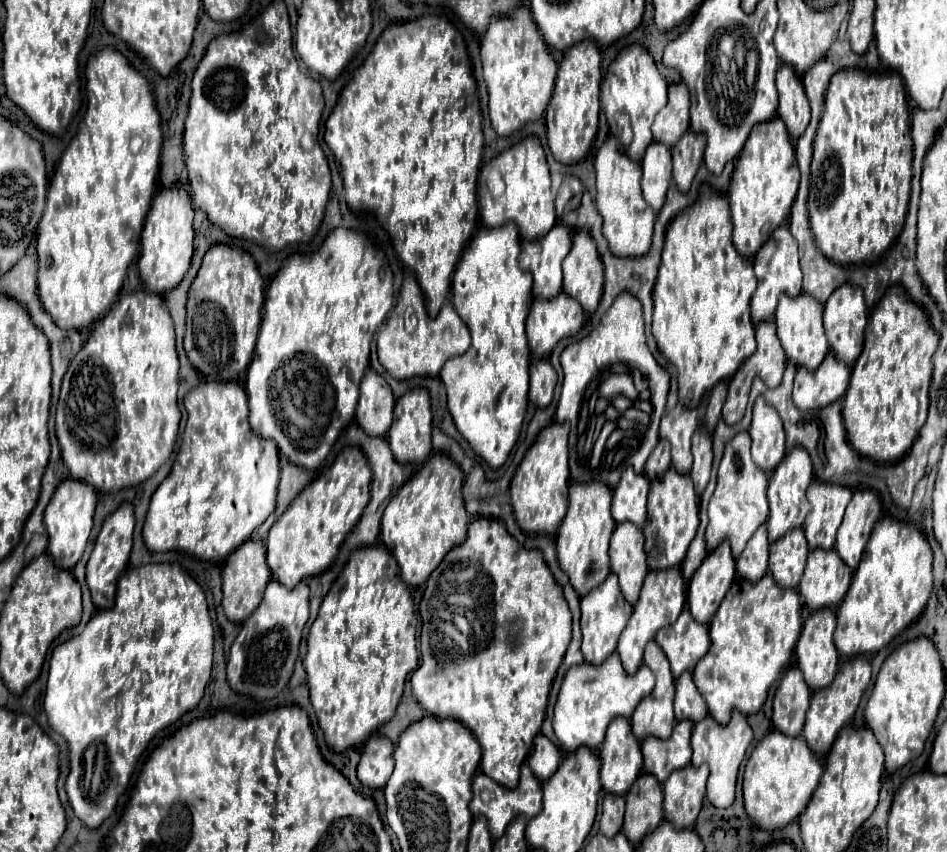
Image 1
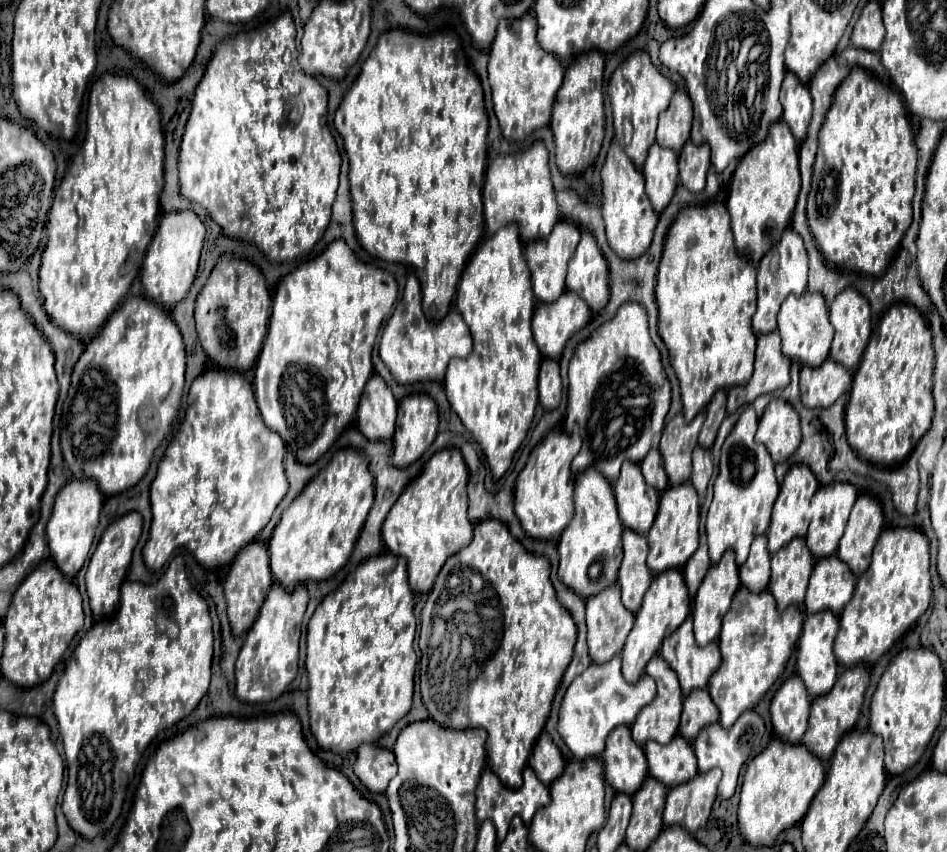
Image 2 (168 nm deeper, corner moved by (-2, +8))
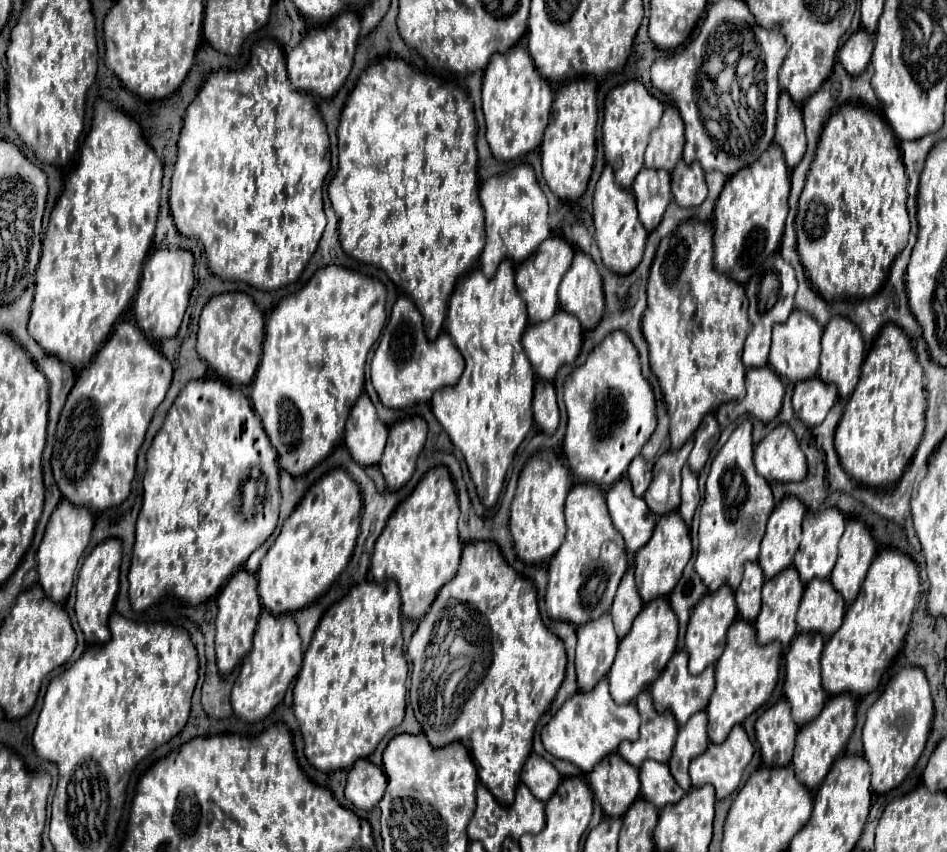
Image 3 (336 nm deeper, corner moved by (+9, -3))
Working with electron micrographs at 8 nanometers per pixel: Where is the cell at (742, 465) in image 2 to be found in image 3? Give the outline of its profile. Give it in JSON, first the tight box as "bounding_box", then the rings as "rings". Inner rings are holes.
{"bounding_box":[694,419,774,591],"rings":[[[746,419],[734,429],[730,439],[716,453],[700,509],[700,545],[694,569],[710,591],[716,591],[716,587],[720,587],[724,581],[728,581],[732,589],[740,585],[744,563],[756,561],[758,557],[760,539],[764,537],[766,519],[772,509],[774,497],[770,485],[764,477],[756,475],[752,467],[752,423]]]}

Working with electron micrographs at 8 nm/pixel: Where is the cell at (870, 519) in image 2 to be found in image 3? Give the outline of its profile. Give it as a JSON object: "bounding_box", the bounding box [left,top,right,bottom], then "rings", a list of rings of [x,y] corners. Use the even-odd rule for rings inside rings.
{"bounding_box":[830,519,876,603],"rings":[[[850,519],[840,539],[840,557],[830,575],[830,583],[844,595],[844,599],[848,599],[848,603],[856,599],[874,555],[876,541],[868,527],[860,519]]]}

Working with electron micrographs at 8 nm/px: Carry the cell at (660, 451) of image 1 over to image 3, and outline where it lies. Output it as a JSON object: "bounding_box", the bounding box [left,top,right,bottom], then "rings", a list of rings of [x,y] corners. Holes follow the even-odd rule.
{"bounding_box":[628,455,652,497],"rings":[[[638,455],[630,467],[628,467],[628,479],[632,481],[632,487],[634,487],[634,495],[642,497],[644,491],[648,489],[648,485],[652,483],[652,471],[646,463],[646,459],[642,455]]]}

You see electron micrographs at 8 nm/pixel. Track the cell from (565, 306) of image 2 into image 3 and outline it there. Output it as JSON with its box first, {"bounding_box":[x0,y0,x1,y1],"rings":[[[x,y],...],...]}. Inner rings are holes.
{"bounding_box":[522,309,582,381],"rings":[[[558,309],[552,319],[542,321],[542,323],[534,323],[534,325],[530,325],[524,331],[522,347],[524,347],[524,353],[530,359],[536,375],[542,377],[542,379],[552,381],[556,377],[558,367],[562,363],[572,363],[576,359],[580,347],[582,347],[582,327],[580,327],[580,321],[572,313],[566,313],[566,311]]]}

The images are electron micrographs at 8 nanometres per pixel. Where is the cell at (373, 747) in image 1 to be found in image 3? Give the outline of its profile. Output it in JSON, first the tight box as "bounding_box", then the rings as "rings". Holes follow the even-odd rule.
{"bounding_box":[346,759,386,809],"rings":[[[358,759],[348,771],[346,799],[360,809],[374,809],[386,791],[386,775],[368,759]]]}

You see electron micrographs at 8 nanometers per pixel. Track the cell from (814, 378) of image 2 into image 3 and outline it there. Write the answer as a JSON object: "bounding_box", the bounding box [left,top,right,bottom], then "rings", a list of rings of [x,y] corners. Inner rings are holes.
{"bounding_box":[792,377,838,425],"rings":[[[818,377],[798,381],[792,395],[792,405],[796,417],[806,425],[818,425],[824,421],[832,405],[836,403],[838,393],[834,385],[824,383]]]}

